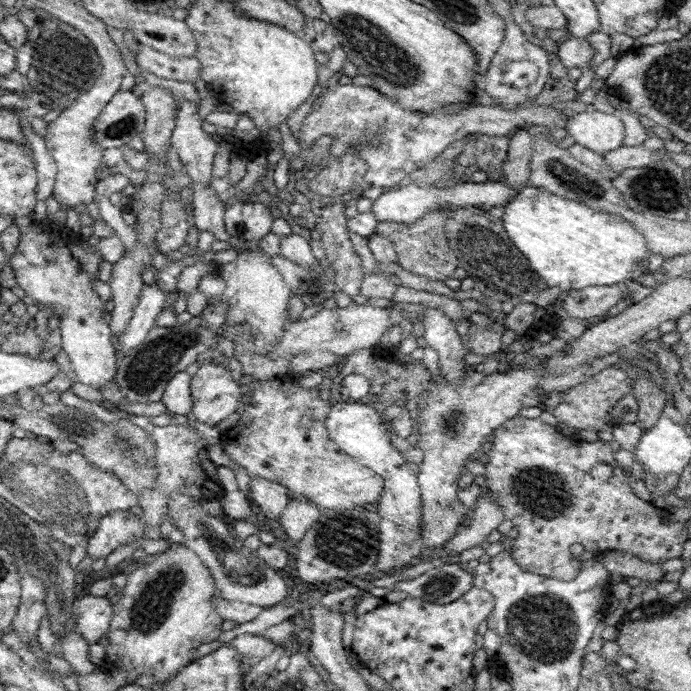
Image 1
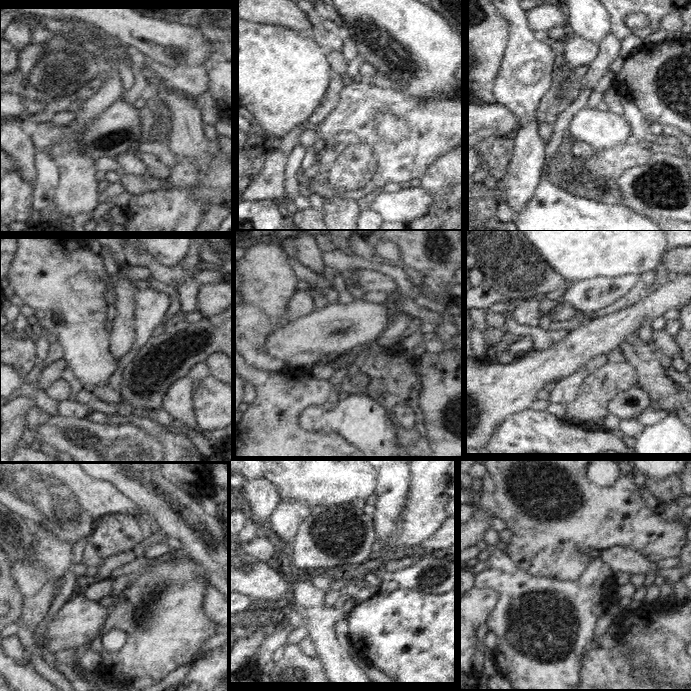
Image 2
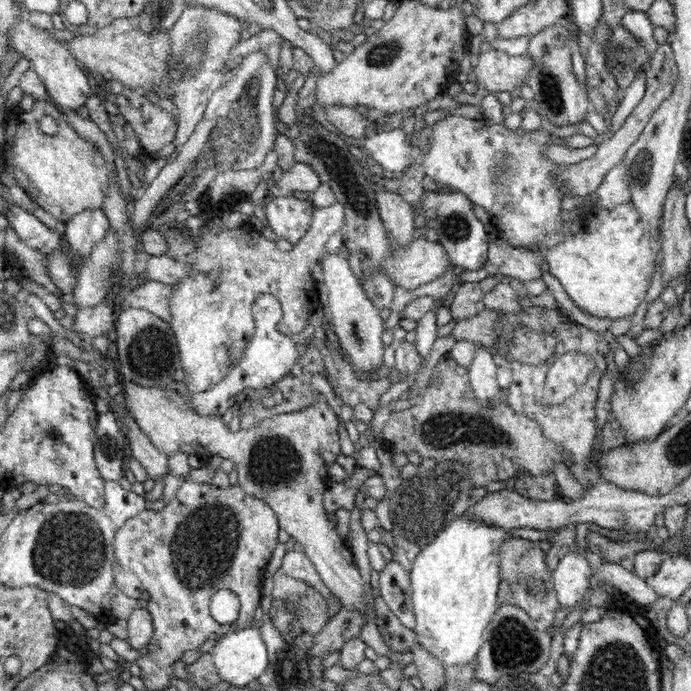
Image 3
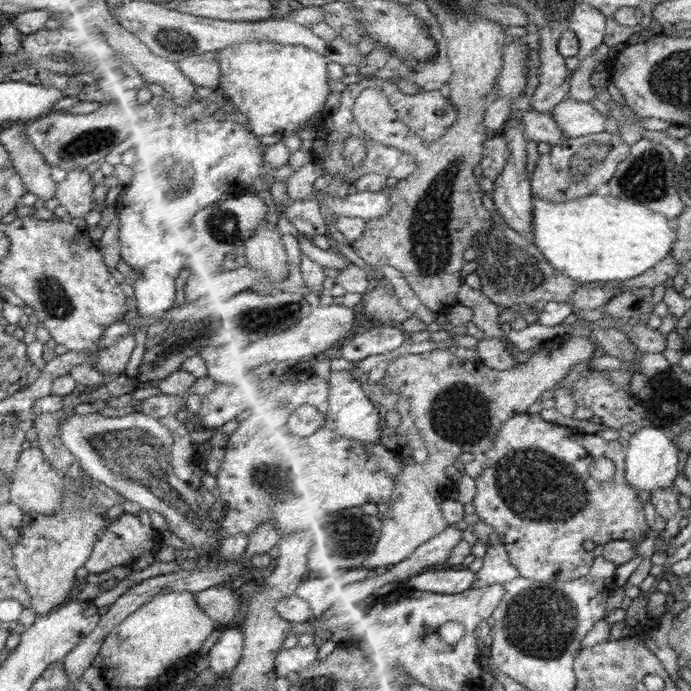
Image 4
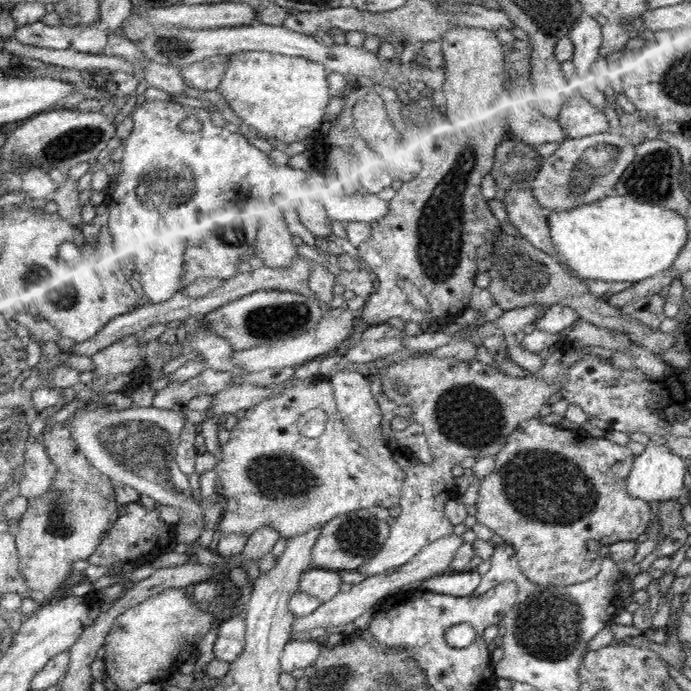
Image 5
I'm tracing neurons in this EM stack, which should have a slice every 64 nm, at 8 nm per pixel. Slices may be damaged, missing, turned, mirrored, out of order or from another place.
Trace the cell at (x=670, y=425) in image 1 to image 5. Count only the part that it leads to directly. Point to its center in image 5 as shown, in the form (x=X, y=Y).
(x=657, y=474)

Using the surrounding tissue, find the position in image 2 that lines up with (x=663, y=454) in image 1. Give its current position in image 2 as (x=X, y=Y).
(x=669, y=446)

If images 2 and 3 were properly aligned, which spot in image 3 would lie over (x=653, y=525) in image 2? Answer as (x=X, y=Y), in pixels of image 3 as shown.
(x=172, y=658)

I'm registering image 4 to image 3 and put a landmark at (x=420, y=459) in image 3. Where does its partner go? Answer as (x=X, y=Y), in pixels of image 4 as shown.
(x=459, y=269)

